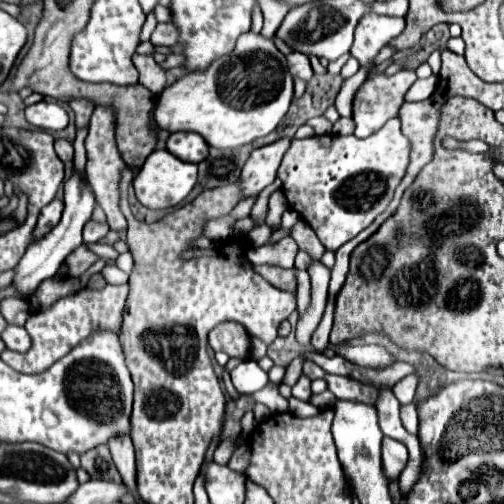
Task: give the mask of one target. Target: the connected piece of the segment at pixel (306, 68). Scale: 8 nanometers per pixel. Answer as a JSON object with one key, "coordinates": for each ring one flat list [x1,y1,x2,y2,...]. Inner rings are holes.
{"coordinates":[[291,52,287,54,287,62,289,62,289,72,301,80,309,80,313,76,313,70,311,70,311,64,309,64,309,58,301,52]]}

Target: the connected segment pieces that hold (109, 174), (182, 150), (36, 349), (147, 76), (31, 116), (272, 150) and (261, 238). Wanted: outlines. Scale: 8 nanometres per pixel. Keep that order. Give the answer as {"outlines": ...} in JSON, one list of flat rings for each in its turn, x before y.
{"outlines":[[[97,106,93,116,91,116,91,124,89,124,89,134,85,138,85,148,87,148,87,180,89,186,97,198,97,204,105,210,107,216,107,224,111,230,125,230,127,228,127,220,123,218,121,210,119,210,119,176,121,170,125,168,125,162,115,146,115,118,111,108,103,108]],[[175,132,167,140,167,150,185,162,199,164,207,158,207,142,195,132]],[[107,284,103,290,85,288,85,290,77,292,75,296,67,296,67,298,57,300,47,310,33,312,25,324,25,328,33,340,31,350,25,354,19,354,19,352,5,349,1,352,1,360,5,364,9,364,11,368,15,368,17,372,35,374,35,372,43,372,47,366,57,362,59,356,65,356,71,348,75,348,75,344,79,344,91,332,111,330,111,332,119,334,121,312,123,312,123,304,125,304,127,294,129,294,127,284,123,284,123,286]],[[133,56,133,64,139,70,139,82,145,88,149,88,153,94,159,94,165,88,165,72,163,68,153,60,153,56]],[[37,102,25,108,25,118,31,126,43,130,63,130,69,124,69,116,57,102]],[[283,138,251,152,241,172,243,198,257,196,265,186,269,186,275,180,281,158,289,146,291,146,291,138]],[[255,226,255,228,249,232,249,240,251,240,253,246,263,246,263,244,269,240,271,232,273,232,273,230,271,230,269,226]]]}

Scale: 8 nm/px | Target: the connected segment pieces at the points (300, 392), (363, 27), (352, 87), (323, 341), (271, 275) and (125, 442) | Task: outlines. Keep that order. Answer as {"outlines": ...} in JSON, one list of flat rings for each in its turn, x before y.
{"outlines":[[[301,374,301,378,297,380,297,384,293,386,293,396,295,398,299,398,299,400,309,400,311,398,312,391,311,391,311,380,307,378,307,376,303,376]],[[367,12,363,20,359,20,355,28,355,42,351,46,351,54,361,62,369,64,377,50,387,46,387,42,395,36,399,36,405,28,403,18,391,18,391,16,379,16,373,12]],[[361,66,357,74,353,74,351,78,345,80,337,100,335,100,335,108,339,110,341,116,351,116,351,104,353,104,353,96,357,92,357,88,367,80,367,74,369,74,369,68,371,66]],[[329,298,327,302,327,308,325,308,325,314,321,318,321,324,317,326,313,338,311,338,311,346,315,352,323,352,329,344,329,332,331,332,331,324,333,324,333,308,335,308,335,300]],[[263,264,263,266,253,266,254,270,266,276,268,282,271,282,273,286,279,286,281,290,287,290,287,292,295,292,297,284,295,284,295,268,279,268,279,266,269,266,269,264]],[[129,434,127,436,115,436,115,440,109,440,109,450,113,456,113,462,117,466,117,470,121,472,121,478,125,482,125,486,129,488,129,492,137,492,135,486,135,452,133,452,133,444]]]}

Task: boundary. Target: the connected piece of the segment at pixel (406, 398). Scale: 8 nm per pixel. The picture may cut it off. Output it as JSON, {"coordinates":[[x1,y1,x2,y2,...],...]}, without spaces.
{"coordinates":[[409,374,409,376,405,376,403,380,400,380,395,384,395,386,392,387,392,391,401,405,406,405,413,402,417,382,419,382,419,378,417,378,415,374]]}

